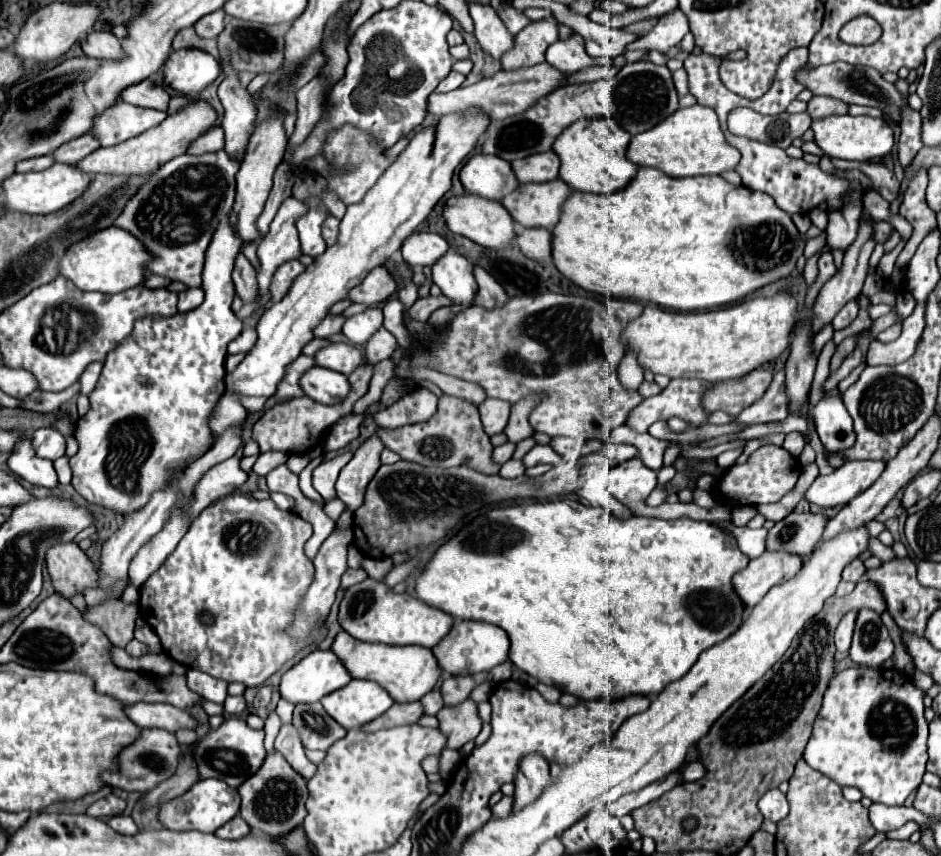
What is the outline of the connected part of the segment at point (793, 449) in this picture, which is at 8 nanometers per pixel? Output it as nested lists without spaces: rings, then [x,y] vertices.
[[[790,432],[790,434],[786,434],[784,448],[798,458],[800,452],[802,452],[802,448],[804,448],[804,438],[802,438],[802,434],[800,434],[800,432]]]

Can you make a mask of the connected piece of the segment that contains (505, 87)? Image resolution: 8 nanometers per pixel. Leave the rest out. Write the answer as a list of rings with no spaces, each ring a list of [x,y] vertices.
[[[542,62],[538,66],[530,66],[530,68],[524,68],[524,70],[500,70],[494,76],[484,78],[484,80],[480,80],[480,82],[468,86],[468,88],[460,86],[458,90],[452,90],[452,92],[446,92],[446,94],[438,94],[438,92],[430,94],[428,112],[436,114],[436,116],[446,116],[446,114],[462,112],[470,106],[478,106],[492,120],[502,120],[506,116],[526,112],[530,106],[534,106],[538,102],[538,98],[548,96],[550,92],[558,90],[564,84],[566,84],[566,74],[556,70],[548,62]]]

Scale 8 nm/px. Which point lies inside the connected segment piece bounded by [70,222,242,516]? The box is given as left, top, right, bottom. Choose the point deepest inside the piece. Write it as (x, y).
(150, 413)

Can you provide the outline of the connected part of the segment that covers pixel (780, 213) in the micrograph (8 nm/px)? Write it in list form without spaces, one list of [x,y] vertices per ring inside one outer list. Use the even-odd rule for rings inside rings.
[[[650,166],[638,168],[638,172],[632,178],[632,182],[624,190],[614,192],[614,194],[586,194],[586,192],[572,190],[568,194],[566,202],[562,204],[560,220],[558,220],[558,224],[552,230],[552,262],[576,286],[604,297],[624,298],[624,300],[636,300],[636,302],[652,302],[652,304],[660,304],[664,308],[682,310],[682,312],[710,310],[710,308],[720,308],[720,306],[728,306],[728,304],[740,302],[748,294],[752,294],[754,290],[758,290],[758,288],[762,288],[762,286],[766,286],[770,282],[776,282],[780,278],[786,278],[794,270],[796,260],[798,260],[798,256],[802,252],[804,252],[804,238],[796,230],[792,218],[784,210],[778,210],[778,206],[774,206],[774,200],[768,194],[752,192],[752,190],[748,190],[744,186],[732,186],[722,176],[670,178],[668,174],[662,174],[660,170],[650,168]],[[738,230],[742,230],[740,234],[742,234],[744,242],[738,242]],[[744,252],[750,254],[748,262],[742,260]]]

